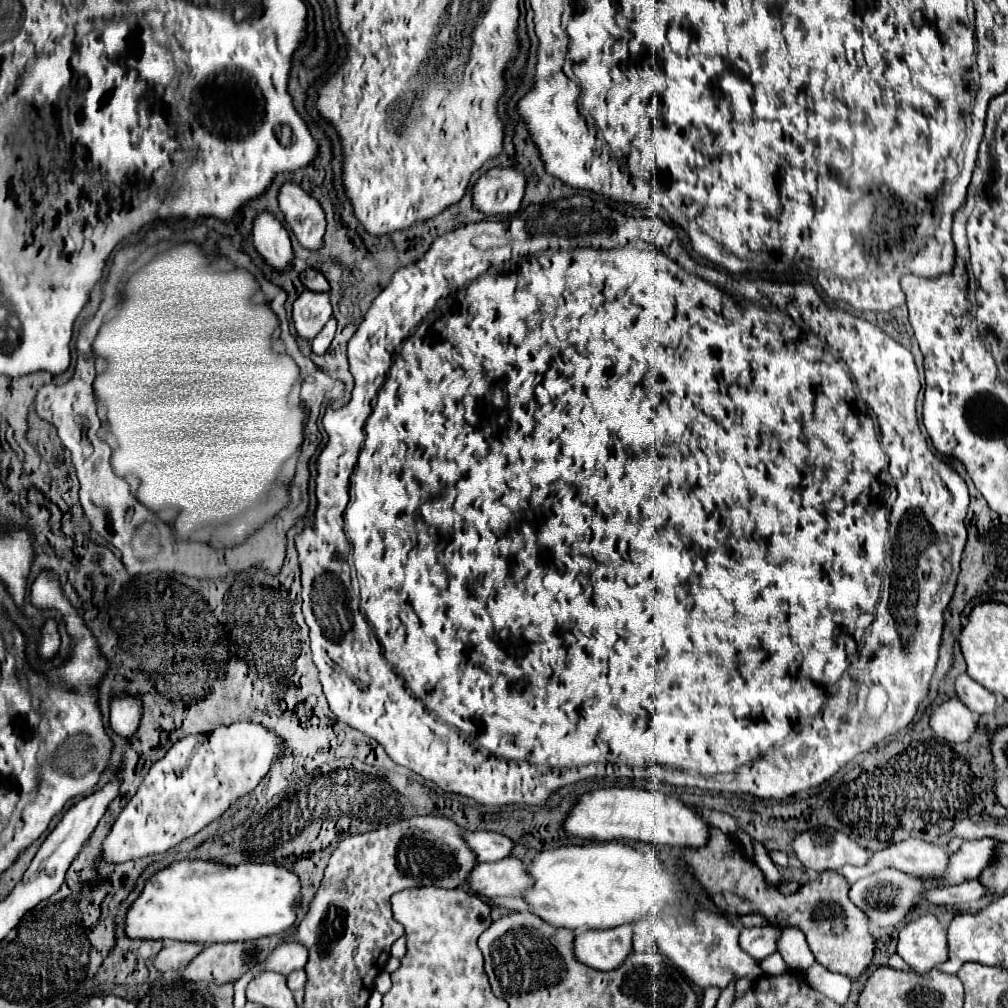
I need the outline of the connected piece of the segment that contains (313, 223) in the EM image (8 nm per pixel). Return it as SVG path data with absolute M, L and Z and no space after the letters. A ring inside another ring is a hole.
M289 181L279 187L277 201L297 241L305 249L321 247L321 237L325 233L325 215L321 211L321 205L299 185Z

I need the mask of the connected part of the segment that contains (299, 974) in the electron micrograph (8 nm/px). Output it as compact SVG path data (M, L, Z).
M301 969L301 971L293 971L293 973L287 975L287 987L289 987L291 991L303 989L303 985L305 985L305 971L303 971L303 969Z

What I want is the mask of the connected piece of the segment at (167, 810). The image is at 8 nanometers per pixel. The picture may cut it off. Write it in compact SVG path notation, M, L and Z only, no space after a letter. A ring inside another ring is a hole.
M233 723L205 735L179 739L145 775L139 791L119 813L101 845L97 863L125 863L163 853L217 819L233 801L249 793L269 771L279 739L255 723Z

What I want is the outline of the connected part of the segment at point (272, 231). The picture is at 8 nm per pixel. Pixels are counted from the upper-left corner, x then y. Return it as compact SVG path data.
M257 213L253 221L253 243L259 255L275 269L285 269L291 265L291 241L287 229L279 223L279 219L269 213Z

